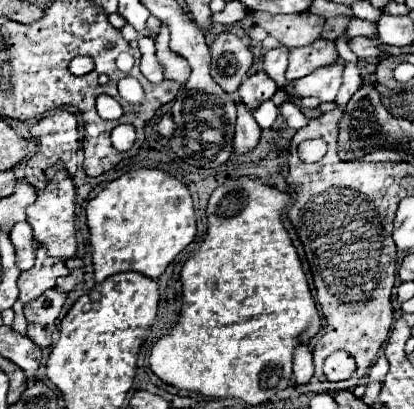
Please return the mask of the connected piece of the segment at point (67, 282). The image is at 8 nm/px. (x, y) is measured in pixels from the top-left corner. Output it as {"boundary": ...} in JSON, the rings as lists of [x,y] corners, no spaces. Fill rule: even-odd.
{"boundary":[[[75,269],[73,273],[69,273],[67,277],[61,277],[61,279],[57,279],[57,289],[59,291],[63,291],[63,293],[69,293],[79,281],[83,279],[83,269]]]}

